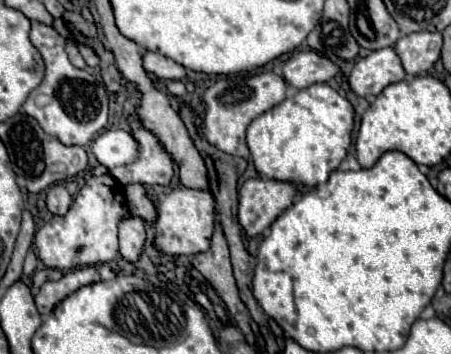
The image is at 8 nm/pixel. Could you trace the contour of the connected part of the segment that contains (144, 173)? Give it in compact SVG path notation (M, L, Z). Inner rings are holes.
M133 114L129 122L133 136L139 142L139 158L127 166L117 166L109 170L109 174L119 184L139 182L139 184L169 186L173 178L173 160L169 158L169 154L165 154L161 142L157 142L157 138L141 126L137 114Z

